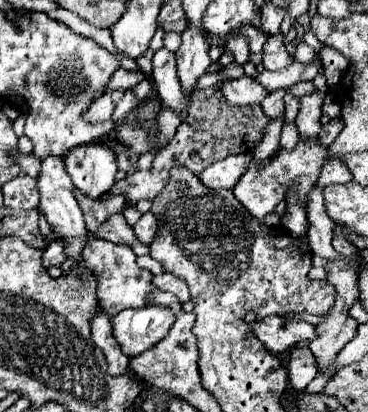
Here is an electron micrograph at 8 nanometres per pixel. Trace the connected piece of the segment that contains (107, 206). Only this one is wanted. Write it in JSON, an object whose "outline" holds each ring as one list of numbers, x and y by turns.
{"outline":[[78,189,74,191,74,195,78,195,78,203,82,207,88,231,98,231,102,223,120,213,126,205,126,199,106,199,106,195,102,199,86,199]]}

